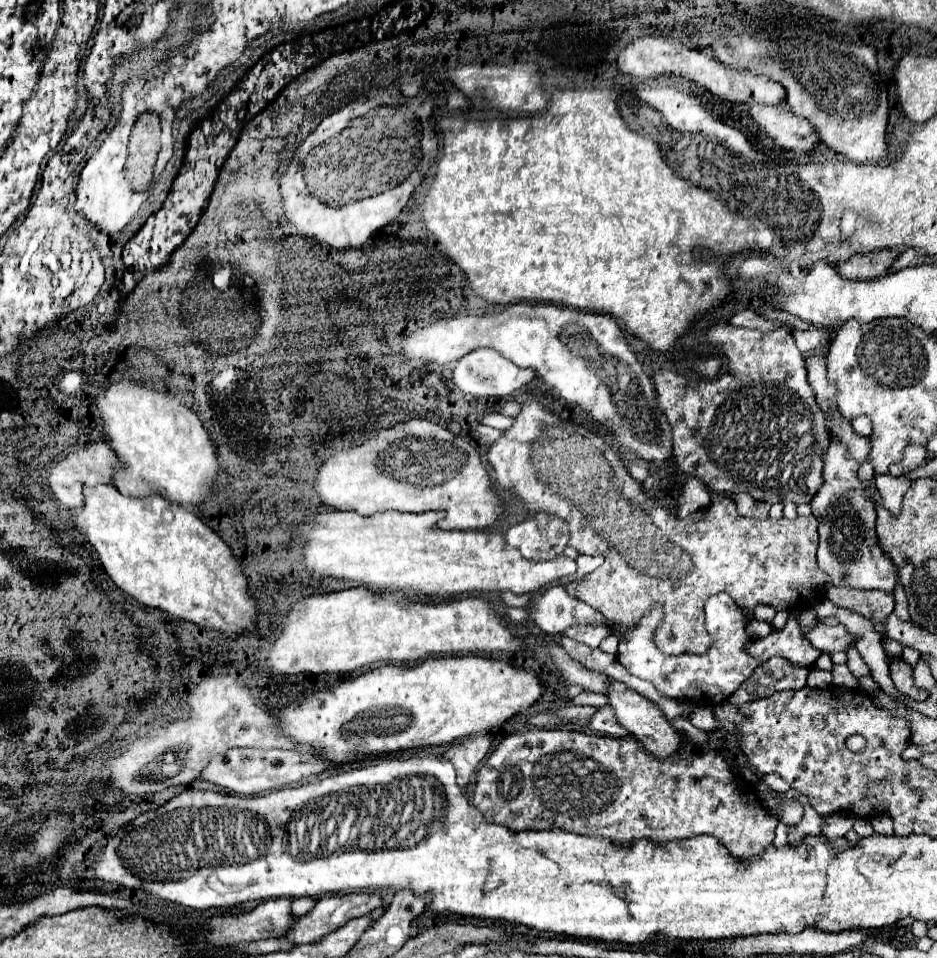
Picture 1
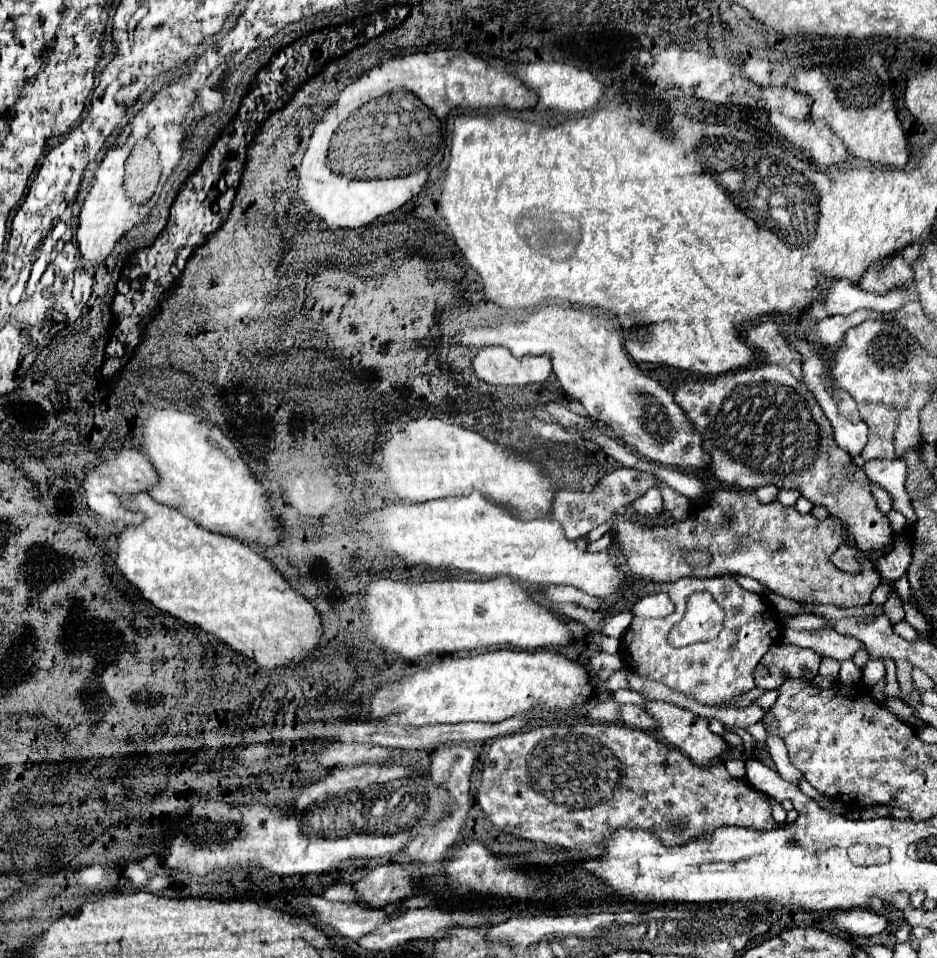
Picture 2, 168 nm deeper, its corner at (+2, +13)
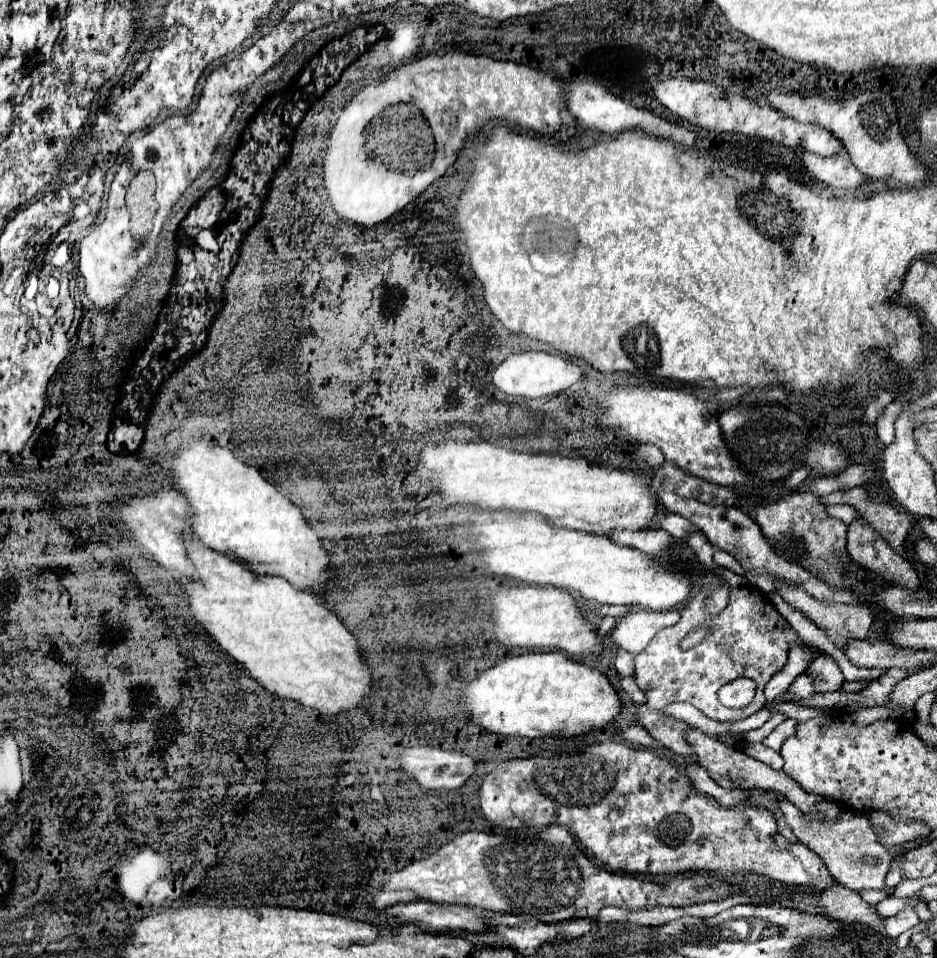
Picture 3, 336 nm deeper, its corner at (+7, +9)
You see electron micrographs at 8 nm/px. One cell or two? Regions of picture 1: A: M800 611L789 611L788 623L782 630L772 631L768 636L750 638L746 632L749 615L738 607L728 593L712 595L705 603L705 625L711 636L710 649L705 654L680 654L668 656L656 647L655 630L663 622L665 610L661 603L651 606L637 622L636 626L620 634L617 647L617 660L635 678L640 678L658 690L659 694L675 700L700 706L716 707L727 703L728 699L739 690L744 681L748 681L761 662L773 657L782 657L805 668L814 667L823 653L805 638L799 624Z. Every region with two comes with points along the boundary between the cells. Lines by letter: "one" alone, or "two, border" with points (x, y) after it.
A: two, border (753, 639), (746, 649), (761, 661)

